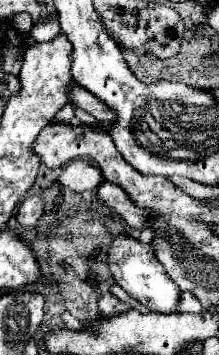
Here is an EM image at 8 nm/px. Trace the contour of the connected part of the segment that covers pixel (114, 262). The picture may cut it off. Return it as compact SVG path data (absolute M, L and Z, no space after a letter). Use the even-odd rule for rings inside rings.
M118 236L108 250L108 268L116 284L120 284L128 296L136 298L154 312L176 312L180 300L180 288L168 278L164 266L156 260L154 248L150 244L140 244L130 236Z

